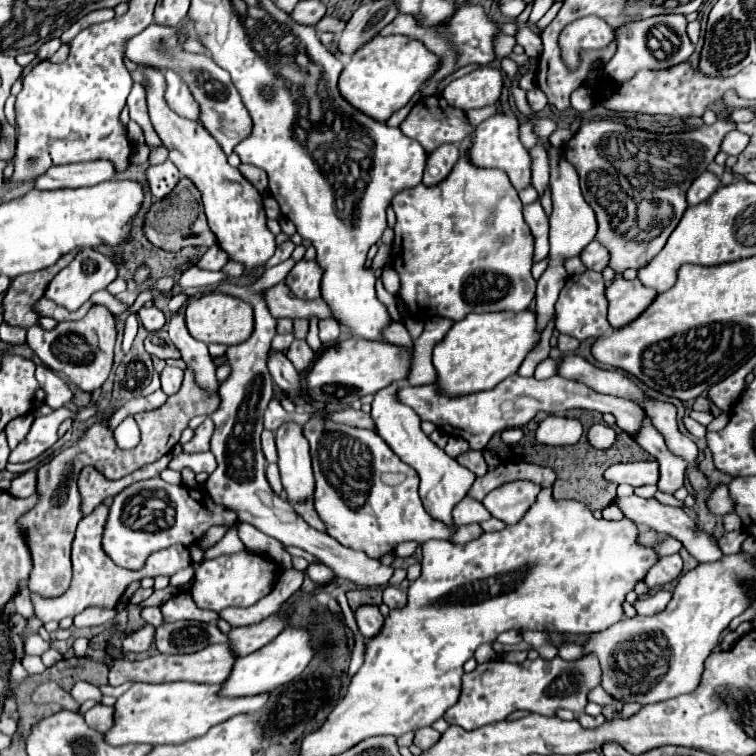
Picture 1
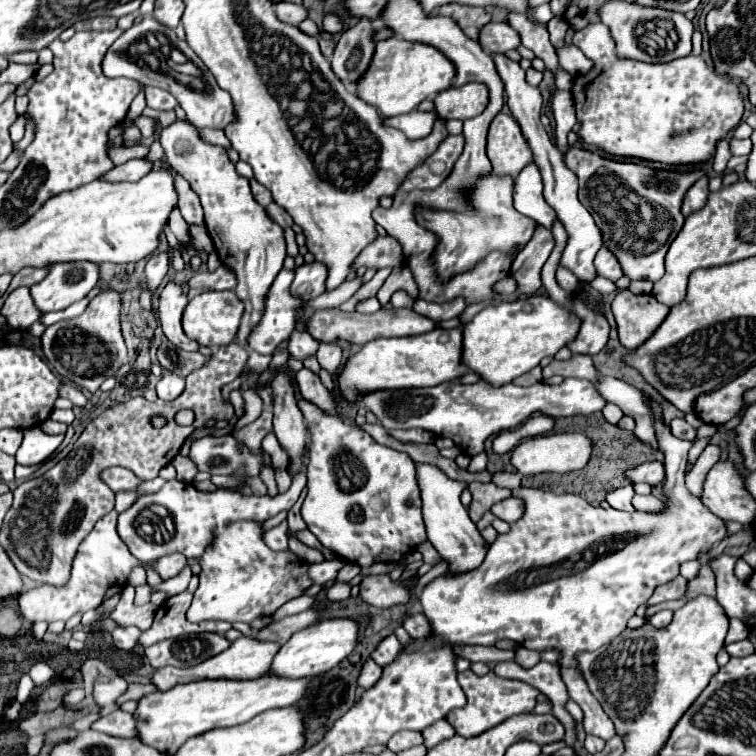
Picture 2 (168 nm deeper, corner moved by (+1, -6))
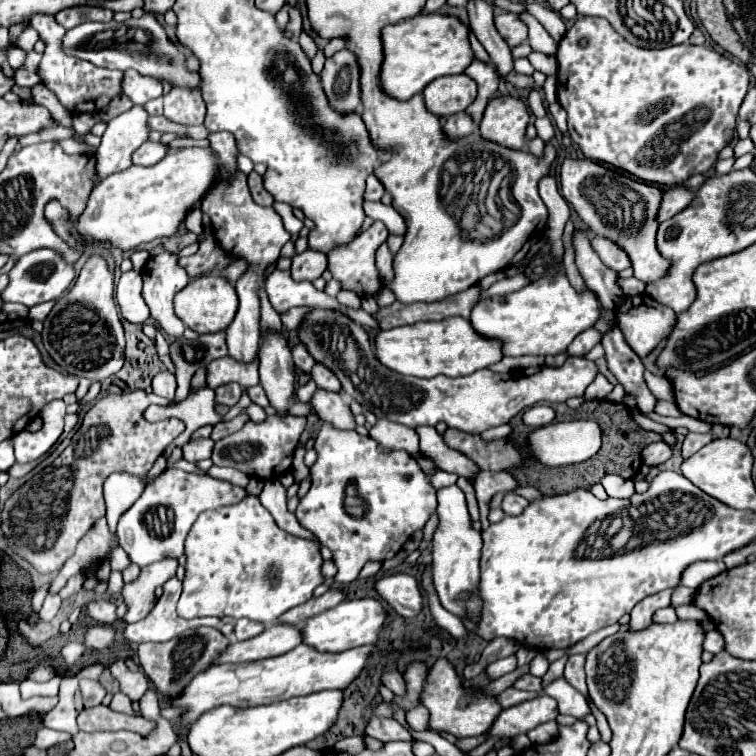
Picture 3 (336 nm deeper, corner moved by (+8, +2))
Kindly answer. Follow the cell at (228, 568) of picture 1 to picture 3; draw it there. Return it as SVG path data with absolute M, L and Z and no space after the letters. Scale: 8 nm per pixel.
M256 496L200 514L186 538L184 554L186 574L178 600L182 618L230 616L274 624L286 610L310 600L314 588L324 582L320 544L278 528Z

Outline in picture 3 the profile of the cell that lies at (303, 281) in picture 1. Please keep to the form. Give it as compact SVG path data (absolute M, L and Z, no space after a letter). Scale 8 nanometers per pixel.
M306 250L292 258L292 278L294 280L316 280L326 270L326 254L316 250Z

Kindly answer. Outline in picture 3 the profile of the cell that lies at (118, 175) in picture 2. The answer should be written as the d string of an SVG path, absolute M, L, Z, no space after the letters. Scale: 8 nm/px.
M144 142L132 156L132 162L134 164L140 164L140 166L154 166L158 164L164 156L168 154L168 144L164 142Z

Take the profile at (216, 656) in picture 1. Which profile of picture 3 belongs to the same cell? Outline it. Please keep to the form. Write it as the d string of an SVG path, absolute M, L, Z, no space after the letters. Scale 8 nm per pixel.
M272 624L272 626L266 626L266 630L256 638L232 644L230 650L226 650L216 660L216 664L222 664L222 662L236 664L236 662L252 662L252 660L280 656L292 650L294 646L298 646L300 642L302 642L300 628L286 626L286 624Z

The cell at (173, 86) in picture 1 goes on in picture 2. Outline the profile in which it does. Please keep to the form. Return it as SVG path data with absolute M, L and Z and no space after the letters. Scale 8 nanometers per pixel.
M153 86L145 88L145 98L147 98L147 106L157 108L157 110L175 110L179 106L173 94L161 92L161 88L153 88Z

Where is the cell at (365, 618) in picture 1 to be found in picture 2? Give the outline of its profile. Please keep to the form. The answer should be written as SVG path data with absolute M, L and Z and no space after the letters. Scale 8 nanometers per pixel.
M391 634L391 636L383 638L383 640L377 644L377 648L373 650L371 658L373 658L379 666L385 666L385 664L389 664L389 662L395 660L395 656L399 654L399 650L401 650L401 642L395 638L395 634Z

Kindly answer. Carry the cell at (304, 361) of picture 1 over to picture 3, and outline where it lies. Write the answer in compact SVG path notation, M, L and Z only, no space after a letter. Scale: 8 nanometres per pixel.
M316 390L312 404L324 424L330 424L338 430L354 430L356 428L354 414L350 412L348 404L338 394L326 392L326 390Z

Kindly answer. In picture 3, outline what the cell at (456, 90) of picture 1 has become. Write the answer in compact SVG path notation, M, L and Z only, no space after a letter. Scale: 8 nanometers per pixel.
M466 74L440 76L424 88L426 110L436 116L450 116L466 110L476 98L476 82Z

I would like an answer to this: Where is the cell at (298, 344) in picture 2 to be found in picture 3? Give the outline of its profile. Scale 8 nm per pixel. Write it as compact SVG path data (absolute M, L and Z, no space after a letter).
M302 344L292 346L292 356L294 356L296 368L300 368L302 372L312 372L312 368L314 368L316 362L314 362L314 358L308 354L308 350Z

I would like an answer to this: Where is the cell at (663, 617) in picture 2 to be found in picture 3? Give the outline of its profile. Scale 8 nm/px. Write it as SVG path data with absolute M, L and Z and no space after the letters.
M660 608L656 614L654 614L654 622L658 622L658 624L672 624L672 622L676 622L678 618L676 618L676 612L674 612L674 608Z

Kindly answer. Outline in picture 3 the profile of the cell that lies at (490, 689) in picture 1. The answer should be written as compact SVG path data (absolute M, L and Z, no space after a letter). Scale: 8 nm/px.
M440 658L426 676L426 688L422 690L421 703L430 712L430 722L428 730L430 732L448 732L454 734L456 738L478 738L486 734L496 716L500 714L500 706L496 700L488 696L476 696L474 690L464 690L458 674L454 670L454 664L448 662L446 658Z

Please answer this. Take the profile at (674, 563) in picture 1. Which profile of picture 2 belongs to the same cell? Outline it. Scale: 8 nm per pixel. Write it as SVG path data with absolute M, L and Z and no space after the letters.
M677 576L677 578L673 578L673 582L667 582L665 586L657 586L657 590L647 600L647 604L653 606L653 604L665 602L665 600L677 600L685 594L685 588L687 588L687 580L683 576Z

